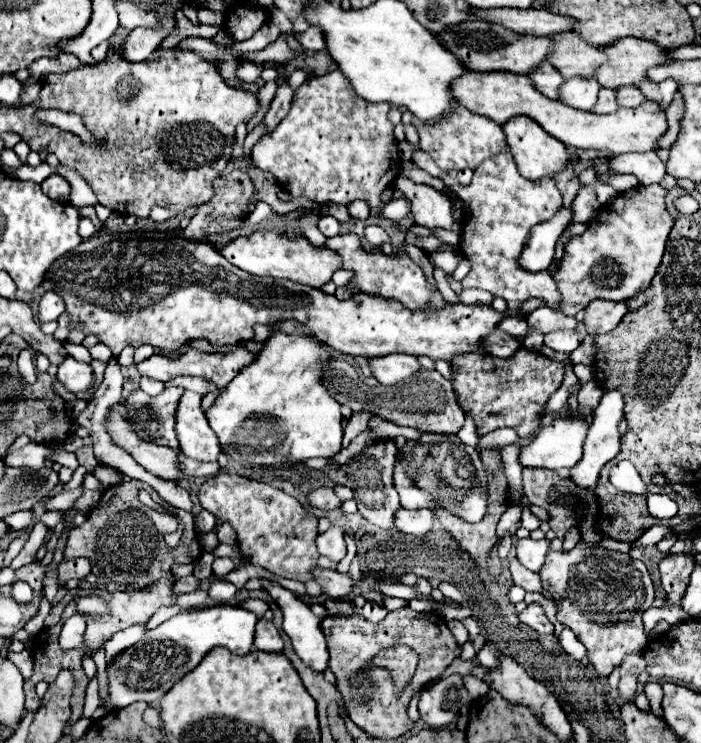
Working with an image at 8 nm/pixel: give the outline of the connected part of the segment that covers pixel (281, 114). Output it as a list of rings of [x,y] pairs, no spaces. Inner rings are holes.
[[[280,75],[280,77],[276,79],[276,85],[278,85],[278,87],[276,87],[276,95],[274,95],[272,103],[270,103],[270,109],[268,109],[266,117],[264,117],[264,123],[266,123],[266,127],[268,127],[268,133],[278,125],[280,119],[286,117],[286,113],[290,111],[292,97],[294,97],[292,87],[288,85],[288,77]]]

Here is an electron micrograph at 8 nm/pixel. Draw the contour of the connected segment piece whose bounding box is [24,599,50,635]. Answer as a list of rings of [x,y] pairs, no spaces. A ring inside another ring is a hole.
[[[42,599],[42,601],[40,601],[40,609],[38,609],[36,617],[32,617],[32,619],[24,625],[24,631],[26,631],[26,633],[30,633],[30,635],[40,633],[40,631],[44,629],[44,619],[46,619],[48,611],[50,611],[50,603],[48,603],[46,599]]]

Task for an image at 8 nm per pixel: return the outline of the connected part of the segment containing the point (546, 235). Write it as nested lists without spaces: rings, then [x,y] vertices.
[[[562,209],[560,213],[556,213],[556,217],[552,221],[544,221],[544,223],[536,225],[530,231],[528,241],[518,257],[518,265],[532,273],[546,271],[550,267],[550,261],[554,259],[556,241],[562,235],[564,227],[570,223],[570,219],[572,219],[572,213]]]

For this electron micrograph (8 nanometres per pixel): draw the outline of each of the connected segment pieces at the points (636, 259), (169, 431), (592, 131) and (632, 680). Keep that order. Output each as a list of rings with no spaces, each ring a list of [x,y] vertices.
[[[638,185],[628,193],[618,193],[612,205],[600,207],[598,215],[588,223],[588,229],[582,235],[576,235],[566,243],[564,257],[560,259],[558,273],[554,275],[554,281],[564,297],[564,305],[560,309],[564,315],[576,315],[592,299],[626,301],[650,287],[650,281],[656,275],[656,269],[662,261],[670,229],[674,227],[674,219],[666,209],[664,199],[666,199],[666,189],[660,185],[648,185],[648,187]]]
[[[180,387],[164,389],[156,397],[150,397],[140,389],[132,391],[126,399],[126,409],[128,421],[132,423],[134,431],[144,439],[158,441],[160,445],[170,445],[172,449],[180,451],[174,431],[174,413],[180,393],[184,393],[184,389]]]
[[[468,71],[464,73],[464,77],[460,77],[460,81],[456,81],[456,85],[452,85],[452,91],[456,93],[456,101],[460,101],[460,105],[476,115],[484,115],[496,121],[498,125],[504,125],[512,117],[524,115],[534,119],[546,133],[550,133],[564,145],[572,145],[576,149],[594,149],[604,155],[652,151],[656,147],[656,139],[668,129],[666,115],[654,101],[646,101],[644,105],[640,105],[640,109],[620,107],[616,113],[598,115],[568,107],[562,101],[548,99],[540,91],[536,91],[534,83],[528,77],[520,77],[514,73]]]
[[[642,653],[629,654],[624,657],[620,665],[620,685],[618,685],[622,701],[634,701],[638,675],[644,671],[644,667],[646,667],[646,661]]]

